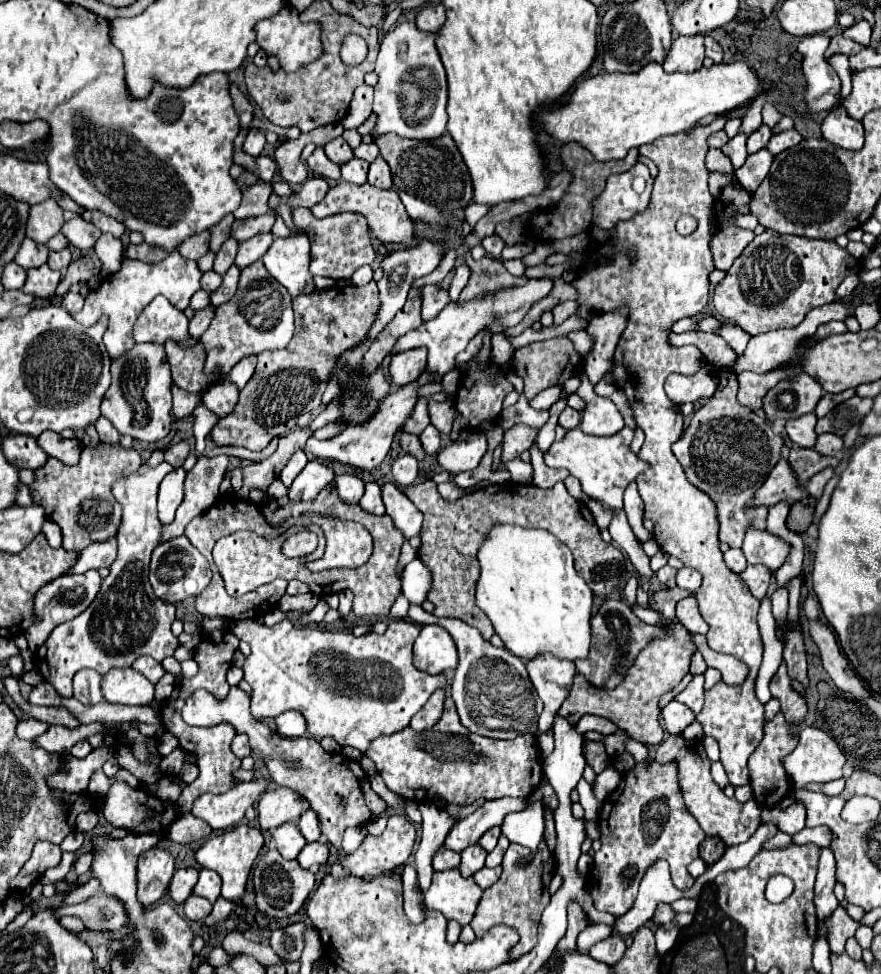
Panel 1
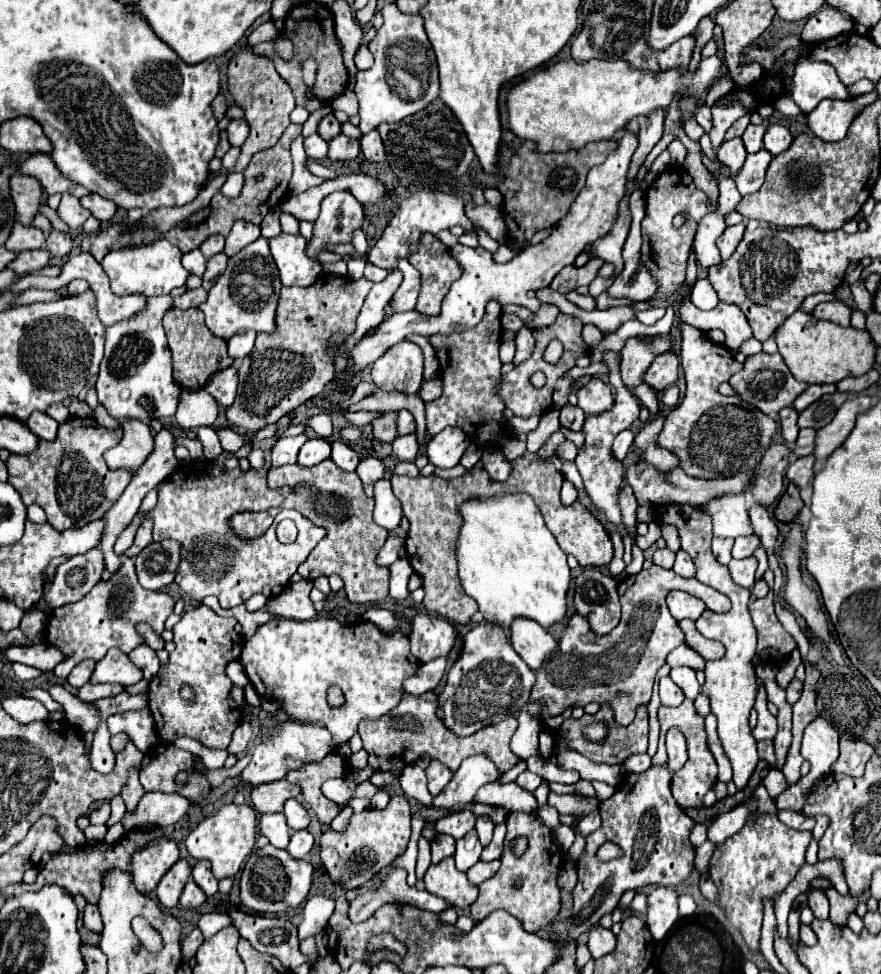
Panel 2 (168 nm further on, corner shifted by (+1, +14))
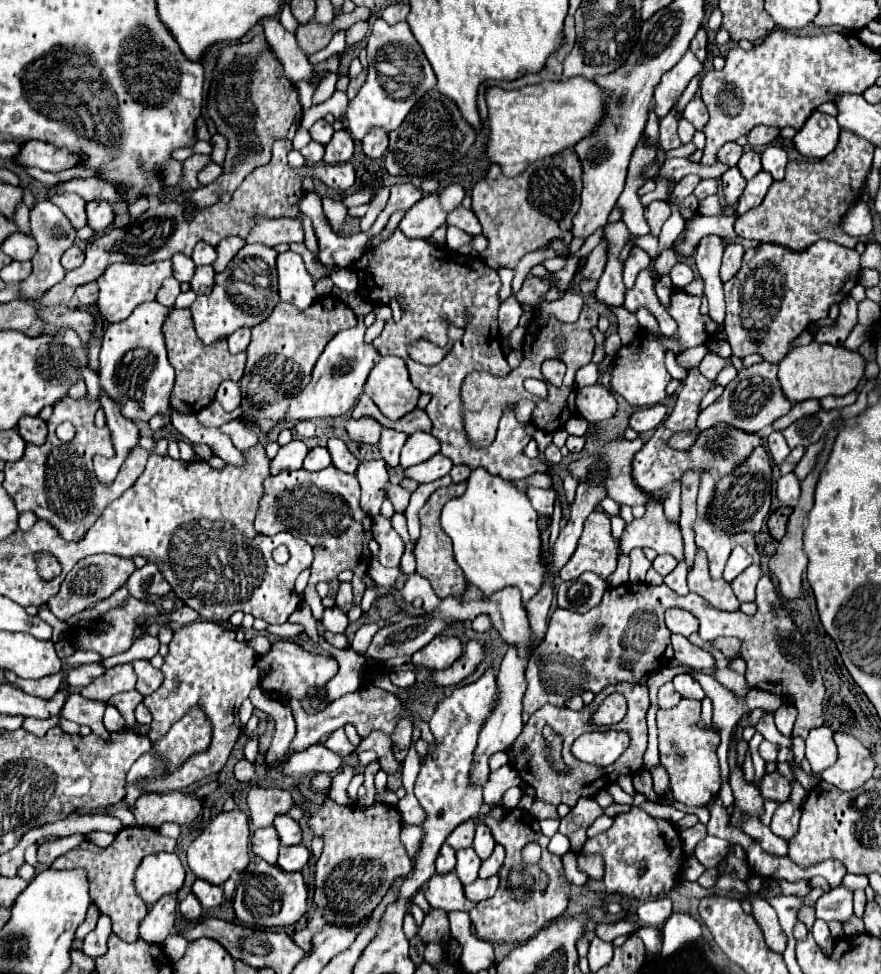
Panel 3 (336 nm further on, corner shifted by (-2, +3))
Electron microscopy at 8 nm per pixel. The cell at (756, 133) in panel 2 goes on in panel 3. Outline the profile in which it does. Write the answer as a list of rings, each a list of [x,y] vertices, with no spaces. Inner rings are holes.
[[[745,151],[739,159],[739,171],[745,179],[751,179],[753,175],[757,175],[761,171],[761,153],[757,151]]]

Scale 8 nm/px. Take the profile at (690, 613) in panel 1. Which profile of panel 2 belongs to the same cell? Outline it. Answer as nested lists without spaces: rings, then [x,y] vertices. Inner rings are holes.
[[[672,590],[666,598],[666,604],[670,608],[670,614],[676,618],[676,620],[682,620],[682,618],[688,618],[688,620],[698,620],[698,616],[702,616],[702,612],[706,610],[706,604],[702,604],[702,600],[686,594],[686,592],[680,592],[680,590]]]

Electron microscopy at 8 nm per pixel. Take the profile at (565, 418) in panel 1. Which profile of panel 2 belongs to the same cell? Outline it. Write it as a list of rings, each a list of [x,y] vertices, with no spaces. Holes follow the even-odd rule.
[[[568,404],[568,406],[562,408],[560,422],[562,422],[564,428],[574,430],[574,432],[580,432],[582,430],[582,424],[584,424],[584,412],[578,406],[570,406]]]

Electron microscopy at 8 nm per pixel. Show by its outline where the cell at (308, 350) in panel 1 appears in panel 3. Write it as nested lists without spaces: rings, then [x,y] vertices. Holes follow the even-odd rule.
[[[321,297],[305,311],[291,303],[277,303],[269,319],[253,327],[251,343],[247,347],[247,367],[239,381],[241,385],[241,411],[255,419],[281,421],[295,395],[299,395],[311,381],[313,365],[321,351],[341,329],[349,329],[357,323],[355,313],[339,297]]]

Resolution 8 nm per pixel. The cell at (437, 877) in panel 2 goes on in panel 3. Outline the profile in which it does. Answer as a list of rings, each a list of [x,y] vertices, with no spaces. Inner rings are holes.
[[[455,871],[445,875],[435,873],[427,883],[425,897],[431,907],[443,911],[471,911],[475,907],[475,903],[465,897],[463,883],[459,881]]]

